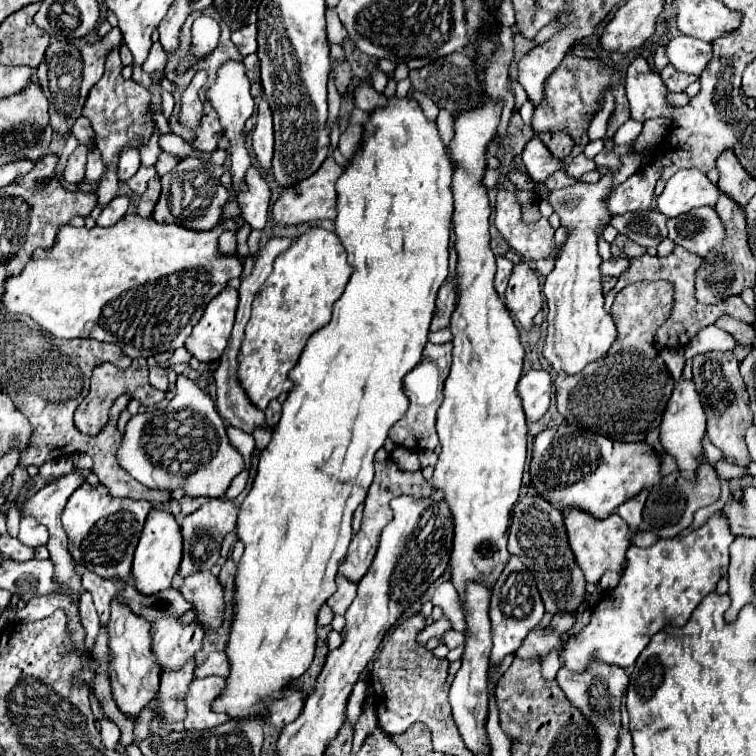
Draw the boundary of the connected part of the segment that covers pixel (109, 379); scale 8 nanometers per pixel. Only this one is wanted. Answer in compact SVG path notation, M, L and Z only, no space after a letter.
M135 358L131 362L131 366L127 370L119 370L115 364L111 362L101 362L93 368L93 374L91 374L91 388L89 388L89 394L85 396L85 400L77 406L75 410L75 426L79 430L93 430L93 436L97 436L103 426L107 424L107 418L109 418L109 410L113 406L113 402L121 396L121 394L131 394L133 400L139 400L141 406L145 408L153 408L155 404L159 404L163 398L165 398L165 392L161 390L155 390L149 386L149 380L147 380L147 360L143 358Z

